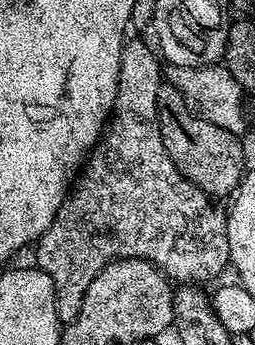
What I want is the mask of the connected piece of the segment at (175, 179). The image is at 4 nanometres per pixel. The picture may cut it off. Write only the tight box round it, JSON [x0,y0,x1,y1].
[33,38,229,325]

